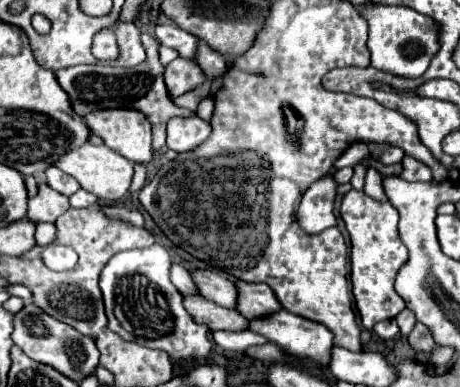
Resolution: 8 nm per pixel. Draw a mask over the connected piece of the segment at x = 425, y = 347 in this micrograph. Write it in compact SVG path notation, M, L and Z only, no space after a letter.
M421 322L415 324L415 328L413 328L411 334L407 336L407 340L409 340L413 352L417 352L417 354L419 354L419 352L431 354L433 348L437 348L437 342L433 342L431 330L429 330L425 324L421 324Z

